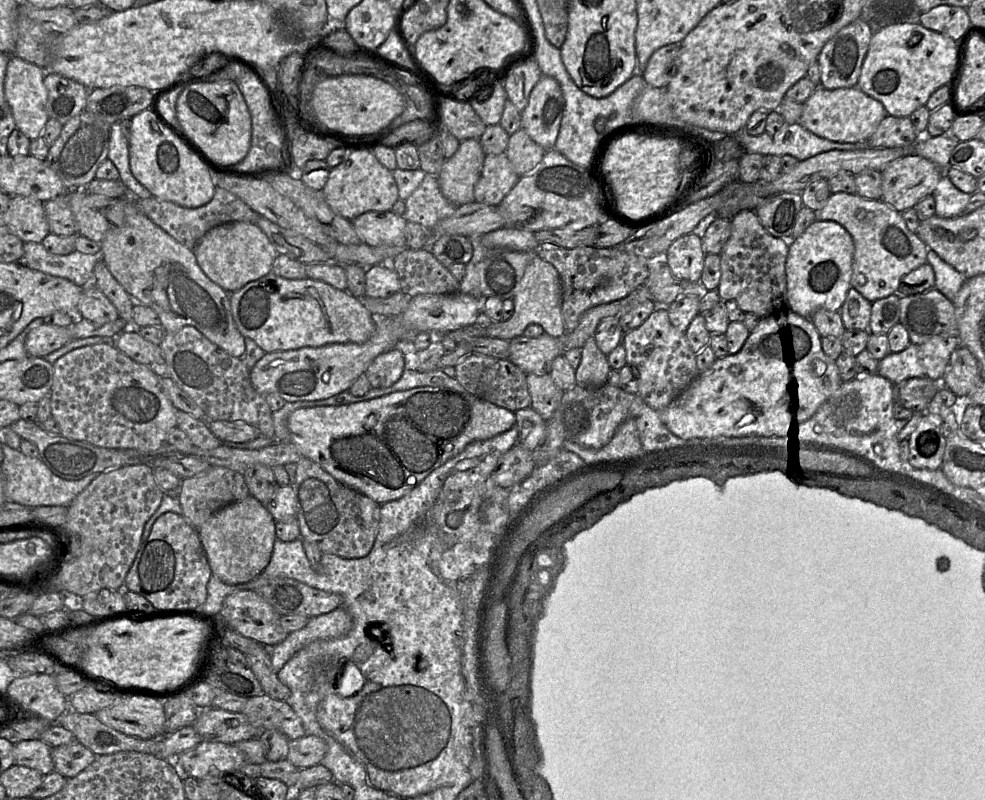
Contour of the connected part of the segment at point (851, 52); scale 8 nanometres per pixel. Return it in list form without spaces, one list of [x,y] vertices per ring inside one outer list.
[[[859,18],[842,28],[831,38],[824,45],[817,60],[821,69],[820,86],[829,90],[857,86],[861,67],[868,52],[873,33],[874,30],[869,23]]]

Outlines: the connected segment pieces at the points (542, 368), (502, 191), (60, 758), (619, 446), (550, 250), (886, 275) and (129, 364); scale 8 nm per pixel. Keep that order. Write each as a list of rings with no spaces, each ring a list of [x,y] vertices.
[[[547,333],[534,338],[521,335],[509,343],[508,359],[526,374],[549,374],[554,359],[564,352],[561,339]]]
[[[505,152],[486,155],[481,175],[474,187],[475,202],[498,206],[519,178]]]
[[[77,740],[52,747],[51,756],[54,763],[54,771],[66,779],[75,777],[87,768],[96,759],[96,755]]]
[[[634,417],[624,420],[617,428],[612,439],[602,448],[593,449],[575,442],[565,442],[563,448],[577,454],[585,462],[634,456],[644,452]]]
[[[540,243],[535,254],[552,264],[560,276],[561,309],[566,331],[573,331],[588,309],[625,298],[643,286],[649,276],[647,260],[615,247],[587,246],[568,249],[551,243]]]
[[[833,193],[826,205],[815,214],[817,220],[832,220],[841,224],[852,236],[851,287],[872,303],[897,293],[901,278],[927,263],[927,245],[908,229],[902,213],[882,200],[866,199],[857,193]]]
[[[110,340],[76,348],[53,364],[53,382],[50,389],[51,417],[57,422],[60,435],[94,446],[112,449],[154,451],[166,443],[168,432],[177,426],[177,410],[164,394],[157,376],[146,365],[122,353]]]

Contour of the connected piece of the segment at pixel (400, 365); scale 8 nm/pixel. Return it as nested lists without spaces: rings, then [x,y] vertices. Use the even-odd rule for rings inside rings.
[[[395,347],[378,355],[367,367],[364,374],[372,388],[386,388],[397,382],[404,370],[404,353]]]

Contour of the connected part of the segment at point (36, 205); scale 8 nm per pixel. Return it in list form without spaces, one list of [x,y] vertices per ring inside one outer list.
[[[10,196],[5,225],[23,242],[41,243],[50,233],[43,202],[24,196]]]

